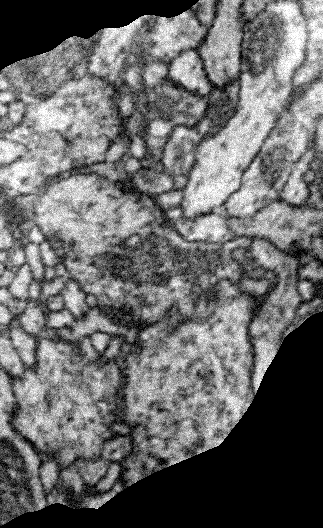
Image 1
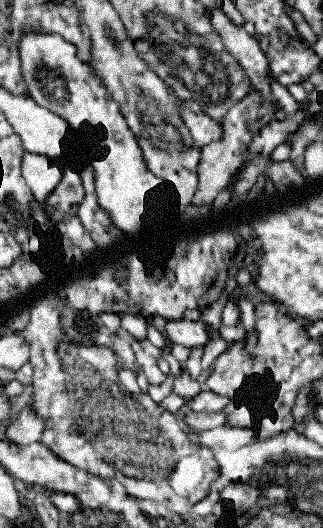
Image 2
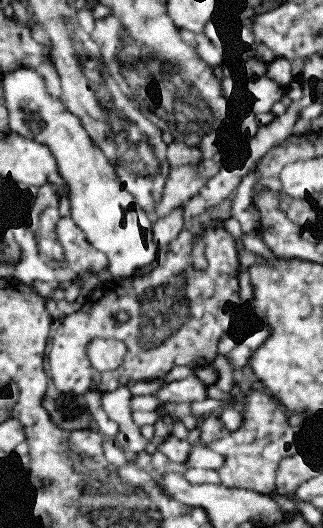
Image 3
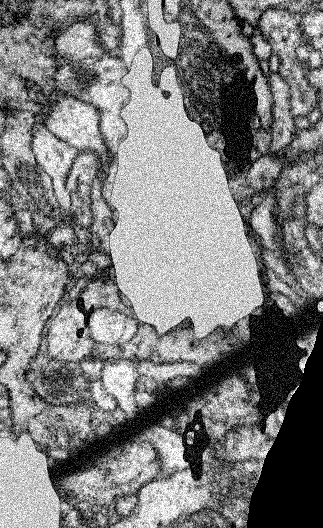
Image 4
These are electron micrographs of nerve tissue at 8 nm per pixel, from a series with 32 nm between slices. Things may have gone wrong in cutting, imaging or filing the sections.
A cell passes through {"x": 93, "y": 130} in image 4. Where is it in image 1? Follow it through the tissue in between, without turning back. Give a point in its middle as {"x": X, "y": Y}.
{"x": 220, "y": 57}

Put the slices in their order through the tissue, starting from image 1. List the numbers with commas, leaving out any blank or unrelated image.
1, 2, 3, 4

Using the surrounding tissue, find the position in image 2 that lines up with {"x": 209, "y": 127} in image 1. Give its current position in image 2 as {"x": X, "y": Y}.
{"x": 91, "y": 177}

